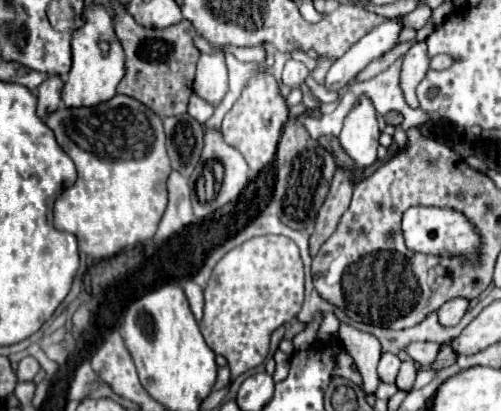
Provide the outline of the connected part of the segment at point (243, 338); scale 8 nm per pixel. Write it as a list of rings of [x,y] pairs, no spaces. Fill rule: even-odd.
[[[271,215],[260,217],[255,222],[260,223],[257,226],[255,223],[248,224],[246,227],[264,227],[266,231],[256,235],[254,239],[248,239],[246,243],[232,249],[230,253],[226,253],[214,267],[208,287],[204,289],[206,305],[204,305],[204,319],[200,321],[200,331],[206,339],[206,345],[216,355],[222,355],[228,359],[232,373],[244,373],[264,363],[268,349],[270,349],[272,331],[292,321],[302,309],[302,301],[304,301],[304,269],[302,269],[300,251],[292,239],[278,233],[280,225],[288,226],[284,225],[279,218],[275,219]]]

